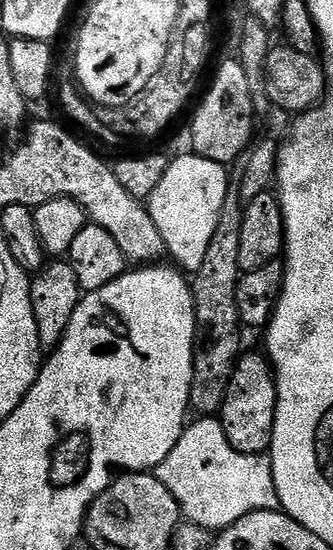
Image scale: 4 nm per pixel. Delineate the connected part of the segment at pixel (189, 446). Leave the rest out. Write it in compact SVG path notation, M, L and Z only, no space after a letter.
M215 416L196 420L200 421L193 420L178 443L174 443L174 451L166 455L159 480L174 495L181 514L187 520L198 523L198 527L223 531L251 513L279 510L271 456L255 457L234 451L226 439L226 431Z

